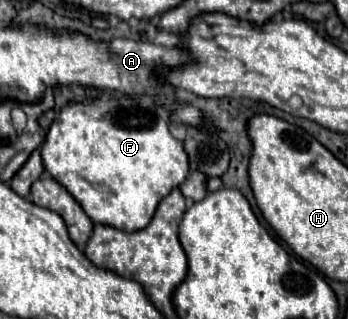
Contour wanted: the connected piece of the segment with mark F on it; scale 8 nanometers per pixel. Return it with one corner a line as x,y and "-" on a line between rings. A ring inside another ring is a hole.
104,93
104,95
96,97
90,105
86,105
86,103
66,105
66,107
60,111
58,119
52,123
52,127
50,127
48,135
46,135
46,141
44,141
44,145
42,145
40,151
42,151
42,161
44,161
46,171
48,171
58,183
62,183
62,185
68,189
68,193
74,195
74,199
82,205
82,209
86,211
86,215
88,215
94,223
112,225
112,227
122,229
122,231
144,229
144,225
148,225
148,221
152,219
152,213
156,211
156,205
162,201
162,197
166,197
174,187
182,185
184,179
186,179
188,173
190,173
188,155
186,155
186,151
184,151
182,141
178,141
178,139
172,137
172,133
170,133
170,129
168,129
168,117
162,115
160,111
156,111
156,107
150,103
150,99
148,99
148,103
146,103
144,97
138,99
138,97
128,97
128,95
108,95
108,93

